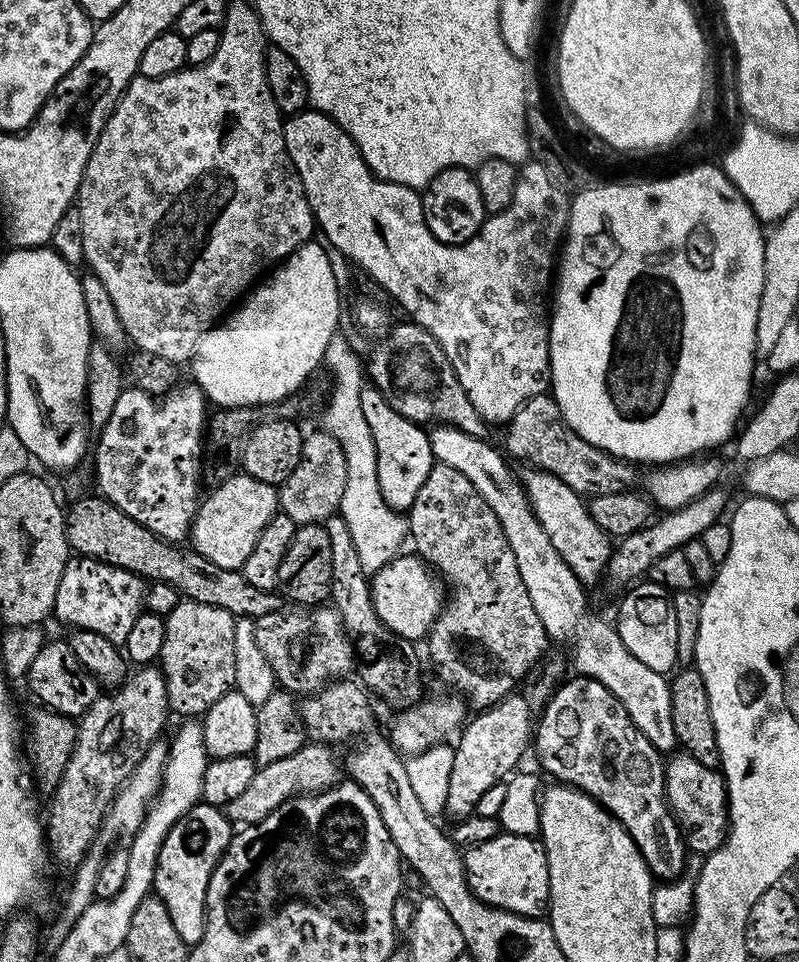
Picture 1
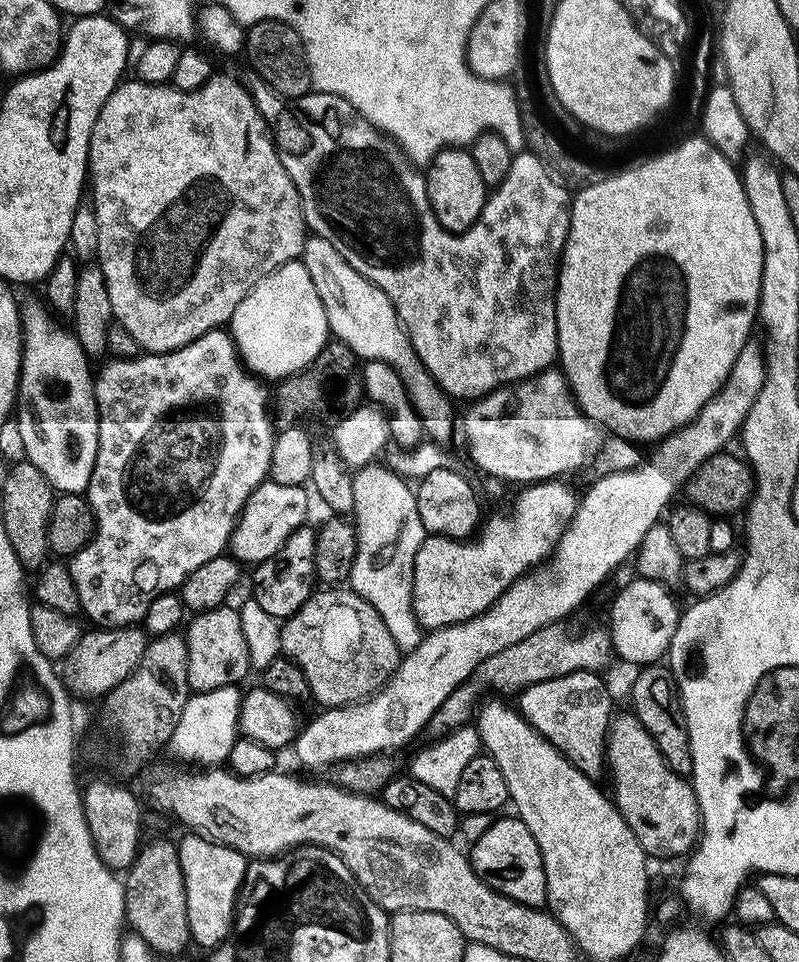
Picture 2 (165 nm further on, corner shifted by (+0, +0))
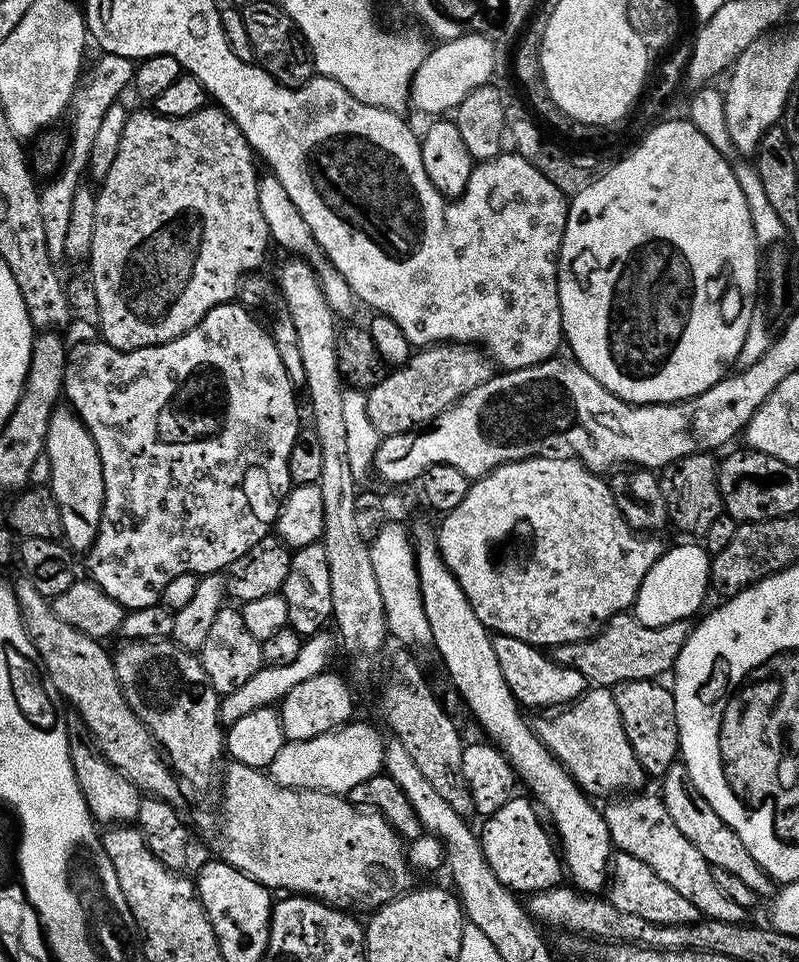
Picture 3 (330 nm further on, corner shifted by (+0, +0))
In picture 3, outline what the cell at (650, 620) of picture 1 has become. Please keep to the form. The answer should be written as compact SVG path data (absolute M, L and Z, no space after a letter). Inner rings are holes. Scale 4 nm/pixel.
M684 542L669 547L650 566L646 578L642 578L642 586L636 595L634 615L642 626L666 626L670 622L688 620L701 611L704 604L704 595L709 595L708 565L709 553L696 542Z

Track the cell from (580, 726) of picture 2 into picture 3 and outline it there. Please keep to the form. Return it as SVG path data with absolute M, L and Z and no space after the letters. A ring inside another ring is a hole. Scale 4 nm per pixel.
M496 634L492 637L492 645L494 654L498 654L498 666L502 666L502 678L506 678L506 686L510 686L516 703L525 709L559 710L584 695L590 687L588 680L582 678L578 670L557 664L551 655L545 654L535 644Z

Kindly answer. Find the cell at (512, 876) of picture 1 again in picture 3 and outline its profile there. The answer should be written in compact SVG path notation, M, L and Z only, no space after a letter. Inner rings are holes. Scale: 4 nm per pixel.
M516 794L510 802L506 802L506 806L502 806L502 810L483 821L484 829L479 829L480 845L490 870L494 870L494 878L498 878L498 882L511 892L544 892L561 883L562 856L549 829L544 829L540 820L541 813L534 807L533 801L528 798L523 800L520 794Z

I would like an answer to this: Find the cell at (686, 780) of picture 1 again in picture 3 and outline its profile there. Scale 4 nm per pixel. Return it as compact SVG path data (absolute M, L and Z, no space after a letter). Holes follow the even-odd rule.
M592 686L584 695L572 701L571 704L559 709L555 714L544 714L540 721L535 721L536 737L539 738L555 756L556 761L572 775L572 780L589 797L608 796L617 794L636 794L646 783L642 766L638 762L638 754L634 754L634 746L626 738L622 730L622 716L618 714L616 693L608 686Z

